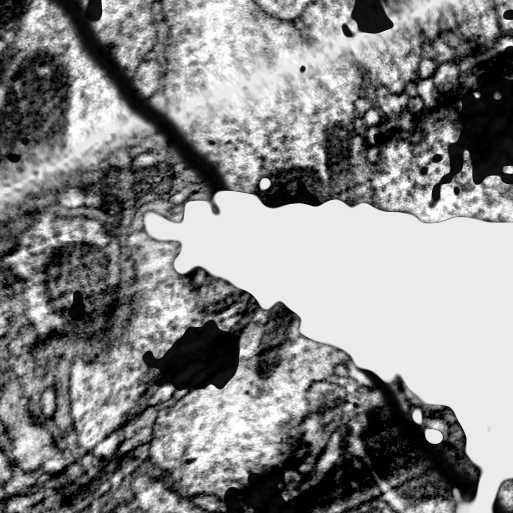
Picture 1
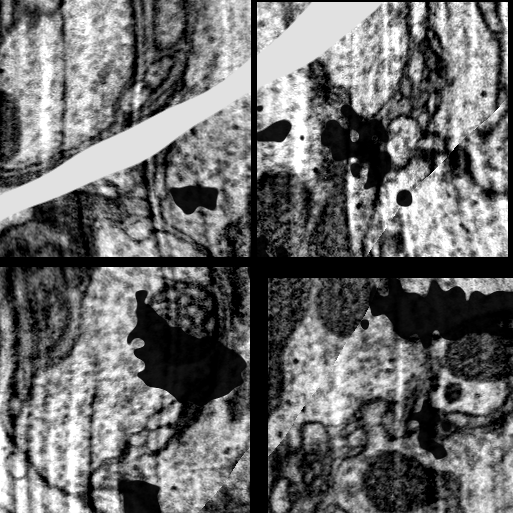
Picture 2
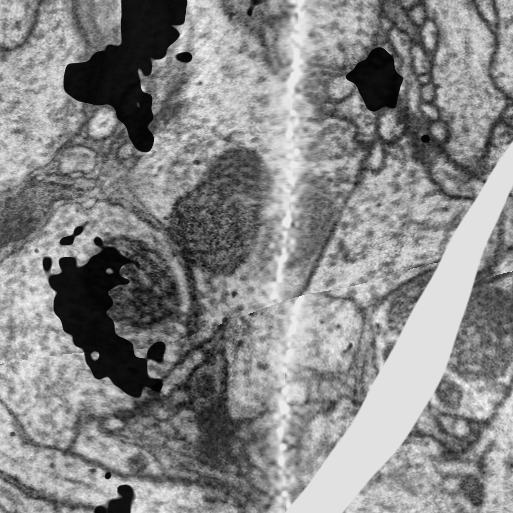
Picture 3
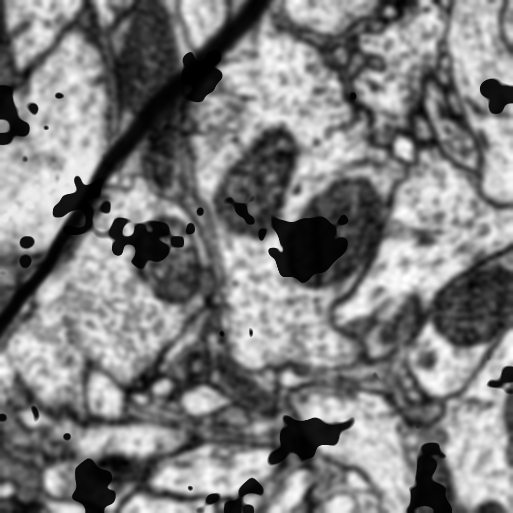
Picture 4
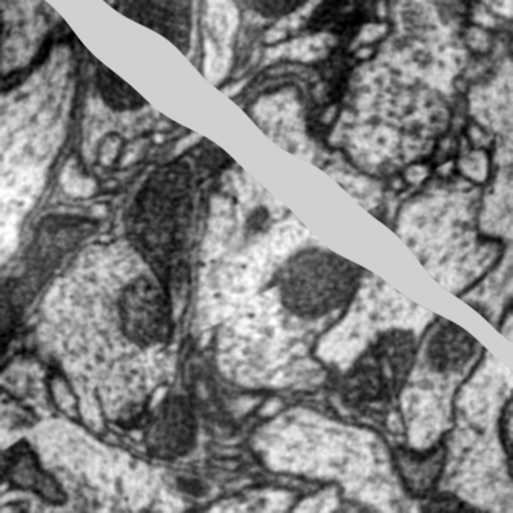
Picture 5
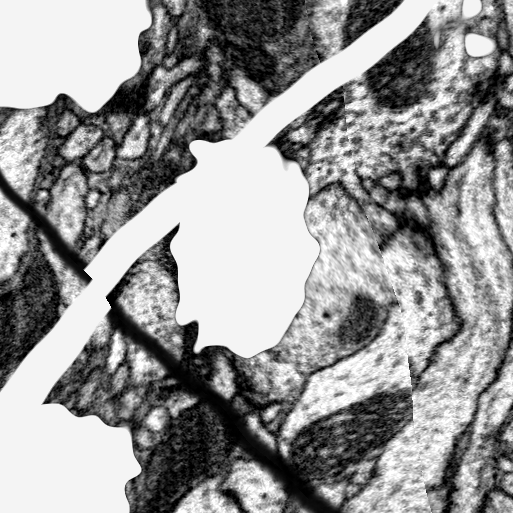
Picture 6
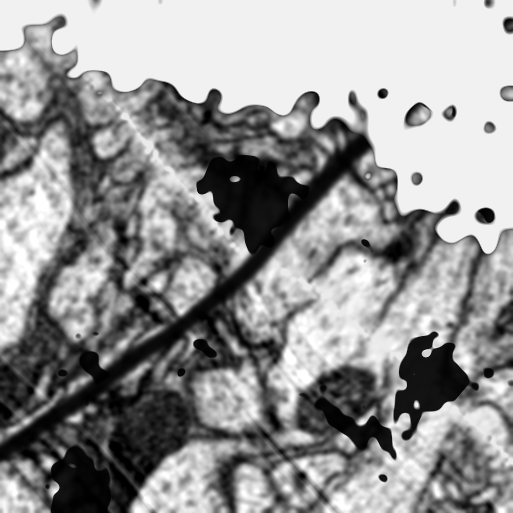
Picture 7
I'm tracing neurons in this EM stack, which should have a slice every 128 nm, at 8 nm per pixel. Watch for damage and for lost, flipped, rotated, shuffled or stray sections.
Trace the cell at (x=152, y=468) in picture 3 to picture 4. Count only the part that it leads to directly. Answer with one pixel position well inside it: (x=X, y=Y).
(x=105, y=401)

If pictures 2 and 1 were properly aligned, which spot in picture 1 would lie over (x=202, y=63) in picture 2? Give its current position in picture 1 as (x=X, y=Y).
(x=192, y=84)

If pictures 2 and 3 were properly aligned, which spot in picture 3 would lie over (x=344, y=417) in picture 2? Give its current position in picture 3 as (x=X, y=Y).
(x=303, y=369)

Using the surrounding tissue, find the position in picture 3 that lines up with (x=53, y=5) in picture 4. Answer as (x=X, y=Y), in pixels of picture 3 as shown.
(x=17, y=5)

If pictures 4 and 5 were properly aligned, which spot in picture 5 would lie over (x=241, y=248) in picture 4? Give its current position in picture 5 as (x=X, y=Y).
(x=215, y=298)

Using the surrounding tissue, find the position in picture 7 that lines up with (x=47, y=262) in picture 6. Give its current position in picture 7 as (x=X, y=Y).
(x=45, y=313)

